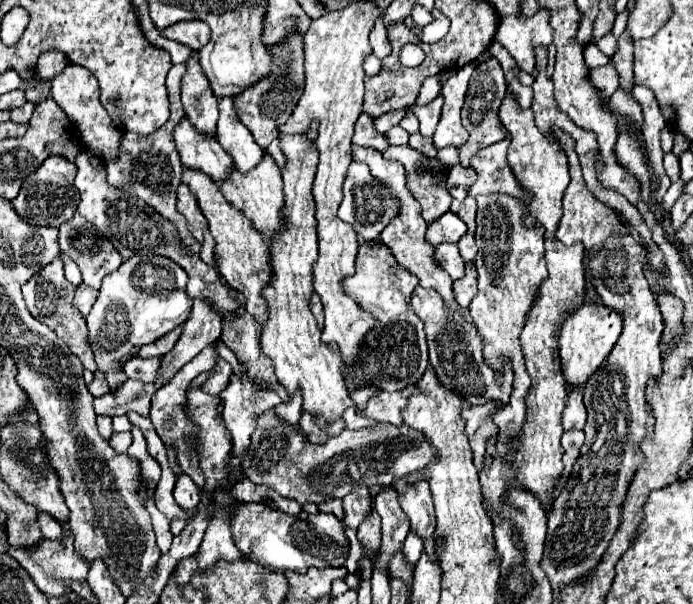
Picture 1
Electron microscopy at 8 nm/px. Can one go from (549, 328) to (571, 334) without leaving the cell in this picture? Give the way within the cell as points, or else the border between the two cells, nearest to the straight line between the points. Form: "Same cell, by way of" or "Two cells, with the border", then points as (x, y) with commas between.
Two cells, with the border (569, 391), (566, 381), (563, 379), (561, 364), (559, 363), (558, 340), (564, 322), (585, 301)

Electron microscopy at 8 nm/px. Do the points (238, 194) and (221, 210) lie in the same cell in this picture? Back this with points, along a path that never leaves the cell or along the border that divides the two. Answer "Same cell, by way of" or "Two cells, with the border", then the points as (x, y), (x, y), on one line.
Two cells, with the border (219, 185), (220, 192), (222, 192), (224, 198), (236, 210), (242, 212), (249, 219), (254, 230), (258, 231)

